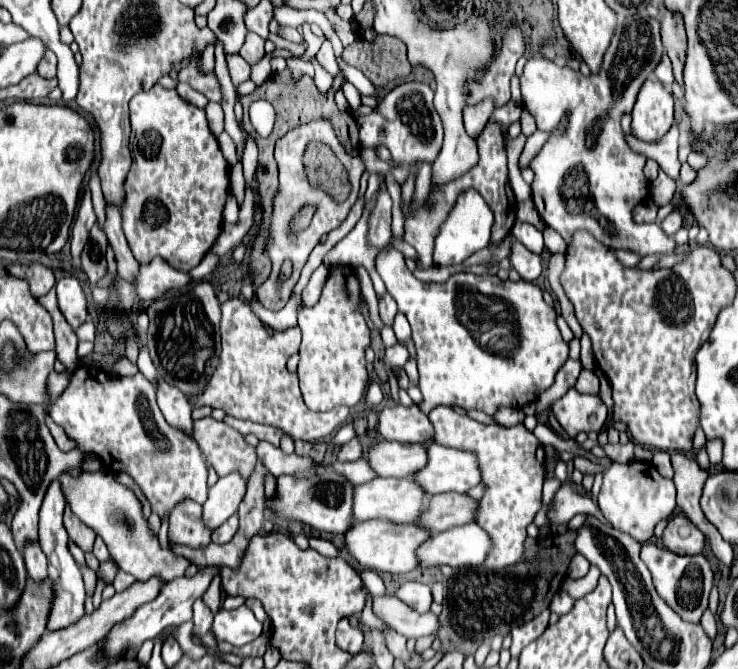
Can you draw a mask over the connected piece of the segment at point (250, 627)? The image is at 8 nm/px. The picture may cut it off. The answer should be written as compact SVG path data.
M245 605L233 611L221 609L213 621L213 633L217 641L227 641L235 647L243 647L261 635L261 623Z

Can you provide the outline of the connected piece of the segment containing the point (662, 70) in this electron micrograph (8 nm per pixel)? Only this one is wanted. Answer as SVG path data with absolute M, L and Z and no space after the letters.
M663 55L661 63L657 65L657 69L655 69L655 77L657 77L657 79L665 85L665 87L671 87L671 85L673 85L675 77L673 77L673 71L671 71L671 61L669 61L669 57L667 57L667 55Z

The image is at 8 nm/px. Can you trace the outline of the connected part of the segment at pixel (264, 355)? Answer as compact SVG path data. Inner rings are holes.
M229 299L227 303L223 303L221 313L223 351L219 367L213 373L207 389L197 397L189 397L193 405L209 405L223 409L227 415L233 415L237 419L279 427L293 439L309 443L329 439L333 431L337 431L337 427L347 423L347 407L339 407L331 413L315 413L305 407L297 373L291 373L287 369L287 359L299 351L299 327L291 327L287 331L267 329L263 321L249 309L249 303L241 299Z

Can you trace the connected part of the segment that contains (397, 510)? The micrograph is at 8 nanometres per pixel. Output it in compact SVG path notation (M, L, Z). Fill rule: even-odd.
M379 477L365 485L355 487L355 503L353 517L357 521L367 519L389 519L395 523L417 523L421 513L429 503L429 495L417 487L414 477Z

